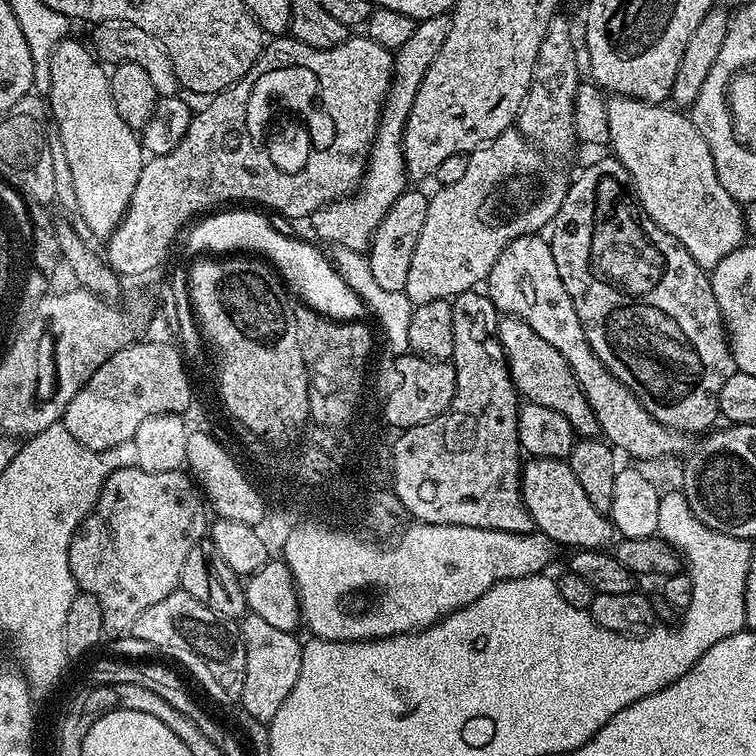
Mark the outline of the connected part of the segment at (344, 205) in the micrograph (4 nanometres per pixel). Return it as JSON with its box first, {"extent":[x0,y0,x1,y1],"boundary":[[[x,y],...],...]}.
{"extent":[310,14,451,253],"boundary":[[[448,14],[419,21],[413,37],[395,49],[392,85],[384,100],[380,128],[376,132],[376,141],[372,143],[372,151],[368,154],[368,167],[364,170],[364,179],[358,191],[345,199],[332,201],[325,208],[319,208],[310,217],[313,230],[322,239],[329,240],[332,246],[367,253],[374,230],[378,230],[378,222],[386,218],[386,210],[390,210],[390,206],[394,206],[397,198],[409,187],[410,177],[404,165],[404,127],[410,106],[414,106],[418,86],[422,86],[422,78],[426,78],[426,70],[430,70],[430,62],[438,58],[438,50],[442,50],[442,42],[446,42],[446,34],[450,34],[451,21],[451,15]]]}

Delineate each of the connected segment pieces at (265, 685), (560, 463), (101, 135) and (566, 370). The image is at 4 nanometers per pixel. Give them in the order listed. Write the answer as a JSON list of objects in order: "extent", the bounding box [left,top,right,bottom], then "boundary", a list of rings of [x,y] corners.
[{"extent":[239,614,304,722],"boundary":[[[248,614],[239,621],[240,643],[246,650],[246,678],[242,682],[242,694],[239,703],[256,720],[270,722],[282,702],[286,702],[294,682],[298,682],[298,670],[302,670],[302,650],[304,649],[299,635],[278,630],[269,626],[262,618]]]},{"extent":[520,459,613,550],"boundary":[[[529,459],[520,474],[520,489],[524,504],[532,515],[533,525],[556,545],[564,547],[565,544],[571,550],[600,550],[613,543],[611,519],[605,513],[594,510],[578,478],[574,478],[574,470],[570,470],[567,460]]]},{"extent":[46,38,146,238],"boundary":[[[69,38],[54,50],[50,90],[46,94],[74,180],[75,211],[80,211],[85,226],[101,238],[111,236],[126,214],[146,159],[139,135],[118,115],[108,77],[105,65],[93,55],[89,45]]]},{"extent":[494,315,600,437],"boundary":[[[501,315],[499,319],[500,325],[494,336],[504,347],[508,373],[512,376],[512,384],[517,393],[529,404],[550,406],[550,410],[558,410],[558,414],[562,414],[566,422],[570,422],[577,437],[595,437],[600,432],[600,427],[594,418],[594,410],[566,358],[562,358],[562,354],[558,354],[558,350],[554,350],[554,346],[550,346],[546,338],[534,334],[534,330],[530,330],[530,326],[526,326],[526,322],[522,322],[517,316]]]}]

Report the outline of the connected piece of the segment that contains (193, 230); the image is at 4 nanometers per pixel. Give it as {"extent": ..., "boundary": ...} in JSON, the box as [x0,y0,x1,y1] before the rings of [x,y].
{"extent":[186,208,367,323],"boundary":[[[228,208],[211,213],[199,219],[189,229],[186,244],[193,256],[237,252],[259,255],[272,264],[285,287],[295,297],[297,295],[305,307],[314,309],[320,316],[344,323],[355,323],[367,315],[365,304],[358,298],[358,294],[347,286],[326,252],[324,254],[314,245],[280,232],[264,215],[258,213],[261,211],[250,208],[234,209]]]}

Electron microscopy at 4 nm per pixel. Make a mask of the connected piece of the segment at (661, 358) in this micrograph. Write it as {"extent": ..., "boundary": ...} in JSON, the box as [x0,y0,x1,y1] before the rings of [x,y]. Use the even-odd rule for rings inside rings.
{"extent":[550,158,737,434],"boundary":[[[609,158],[609,160],[596,160],[589,168],[582,169],[580,177],[577,180],[573,179],[568,185],[566,198],[562,202],[558,214],[551,222],[551,232],[550,243],[552,245],[552,253],[554,254],[554,266],[558,266],[558,278],[562,278],[562,286],[566,286],[566,294],[570,294],[570,302],[574,302],[574,310],[578,310],[578,322],[582,322],[582,330],[586,334],[586,338],[590,342],[594,354],[598,354],[598,358],[606,366],[606,370],[610,374],[614,374],[614,378],[618,378],[618,382],[622,382],[627,386],[634,394],[634,398],[638,398],[638,402],[642,402],[642,406],[654,419],[662,422],[662,426],[673,428],[674,431],[681,434],[689,434],[688,432],[696,432],[695,434],[707,433],[717,423],[715,420],[718,420],[720,416],[720,391],[722,390],[722,386],[726,386],[726,378],[730,378],[737,371],[732,351],[728,345],[728,334],[724,330],[724,319],[718,310],[718,302],[714,298],[714,290],[712,289],[712,281],[709,273],[705,269],[700,268],[698,262],[694,262],[694,258],[690,258],[690,250],[686,250],[686,246],[682,246],[682,242],[678,242],[678,238],[666,234],[666,230],[662,230],[662,226],[658,226],[658,222],[654,222],[654,218],[650,218],[650,214],[646,214],[646,210],[640,205],[640,200],[636,197],[636,187],[632,184],[632,179],[626,170],[626,166],[622,166],[620,160]],[[616,186],[620,188],[620,192],[622,192],[622,196],[624,196],[624,200],[628,204],[628,210],[630,210],[630,214],[626,218],[628,218],[628,222],[632,222],[632,230],[636,234],[634,242],[638,242],[638,240],[646,242],[662,258],[662,274],[656,274],[656,276],[660,276],[660,282],[652,284],[644,292],[626,290],[618,282],[602,276],[598,272],[598,266],[596,266],[594,238],[596,238],[596,226],[598,226],[598,222],[596,222],[596,218],[598,218],[598,190],[600,190],[600,196],[616,196],[618,194]],[[662,280],[670,280],[670,292],[662,292]]]}

